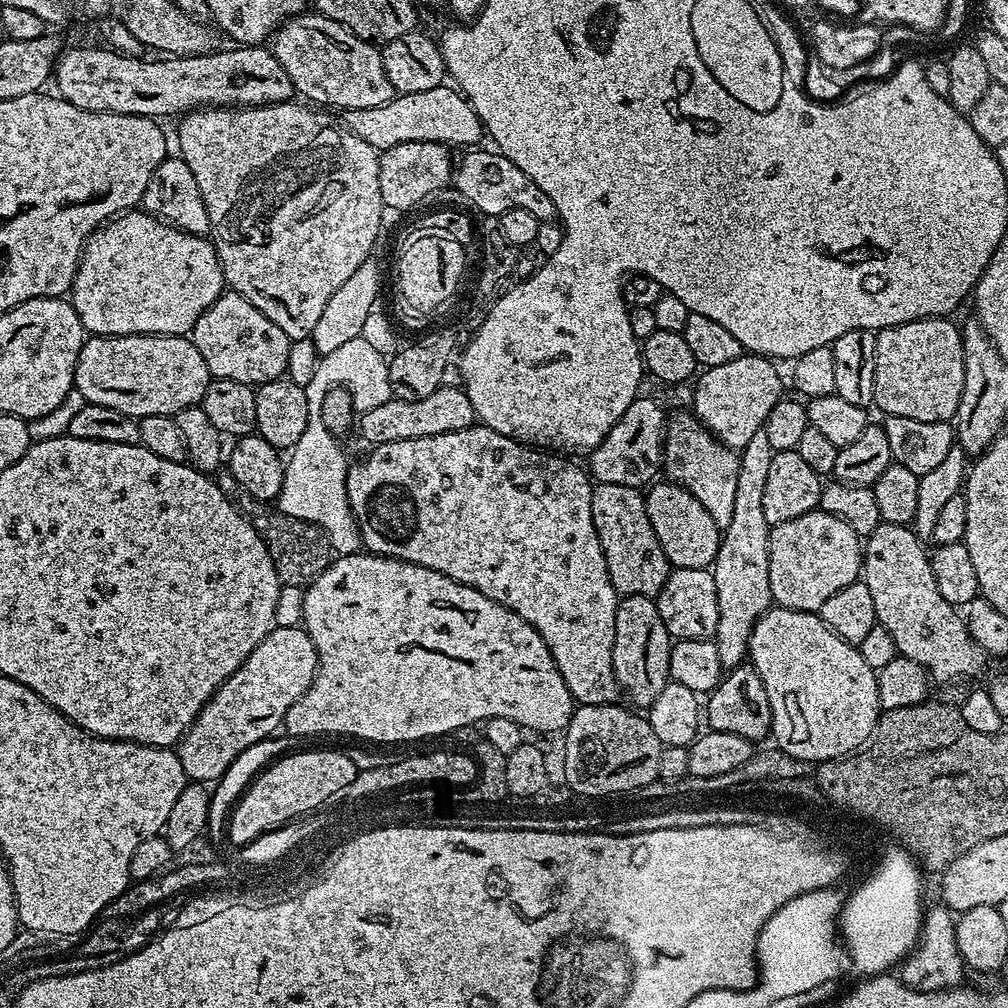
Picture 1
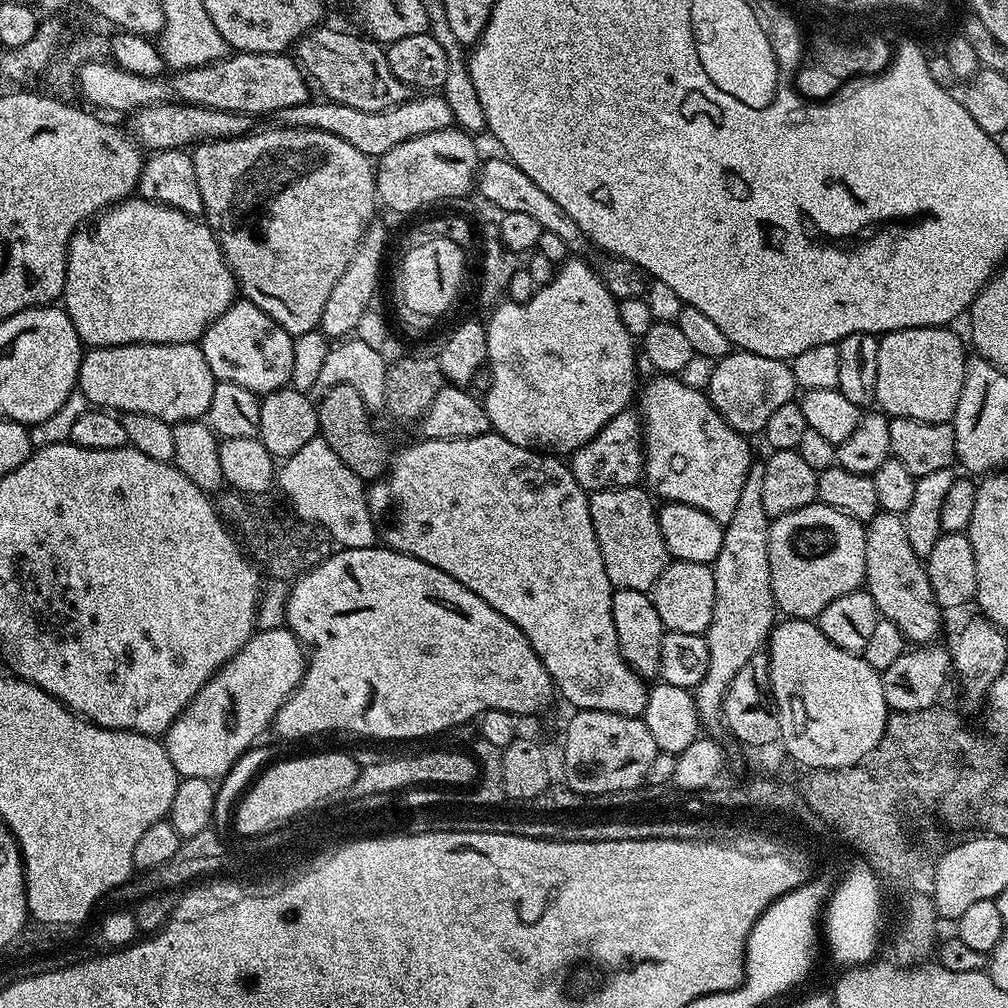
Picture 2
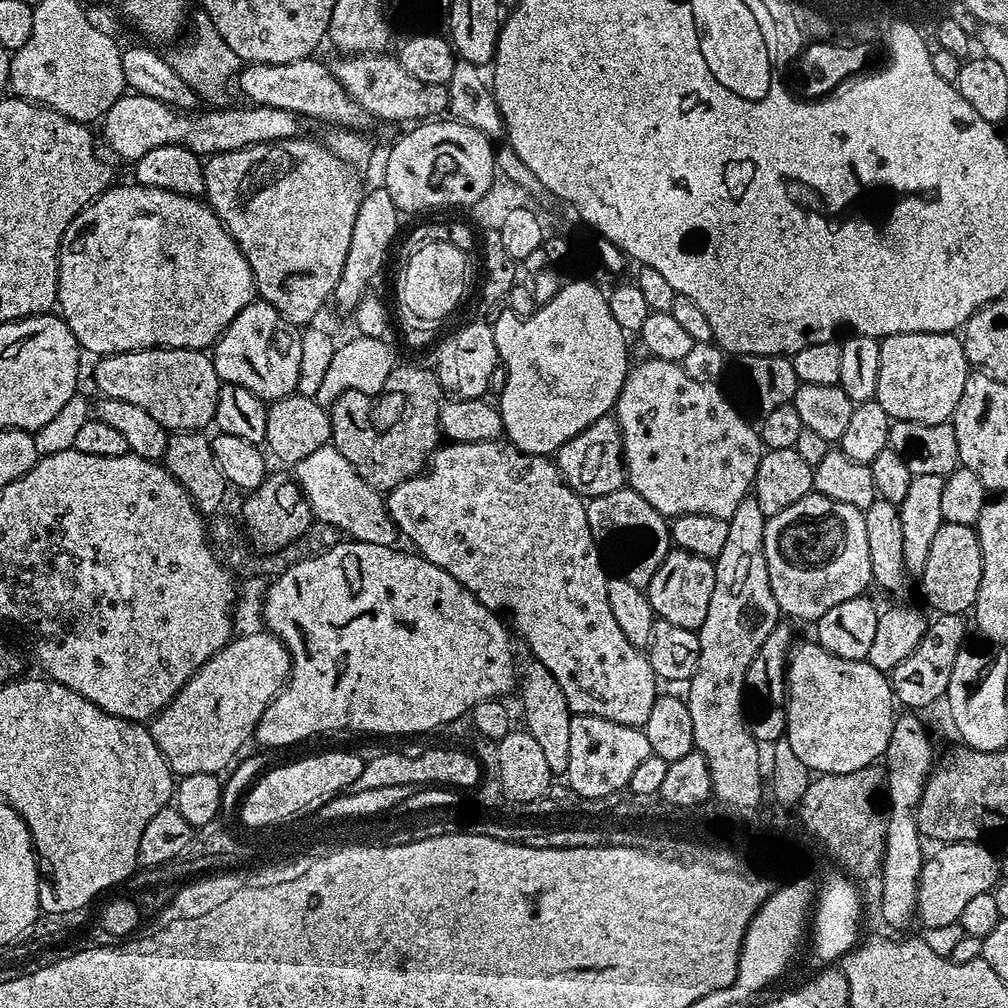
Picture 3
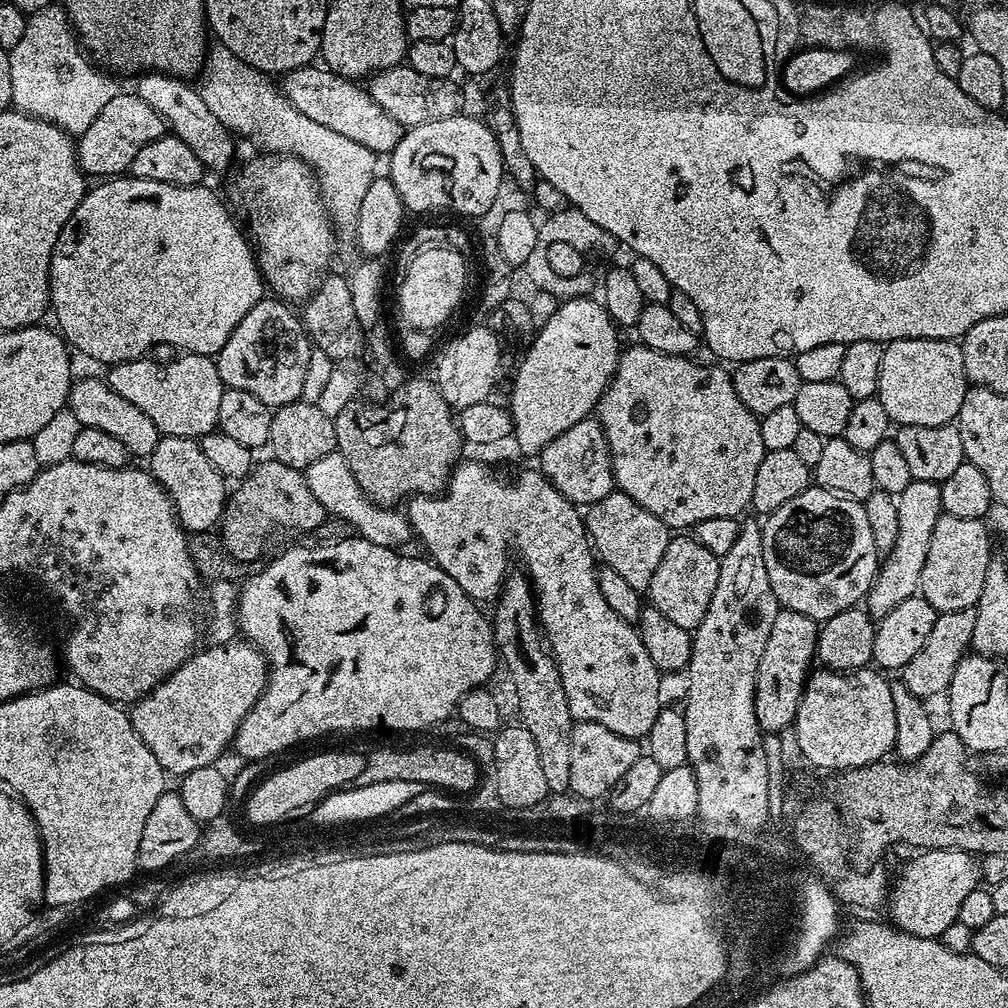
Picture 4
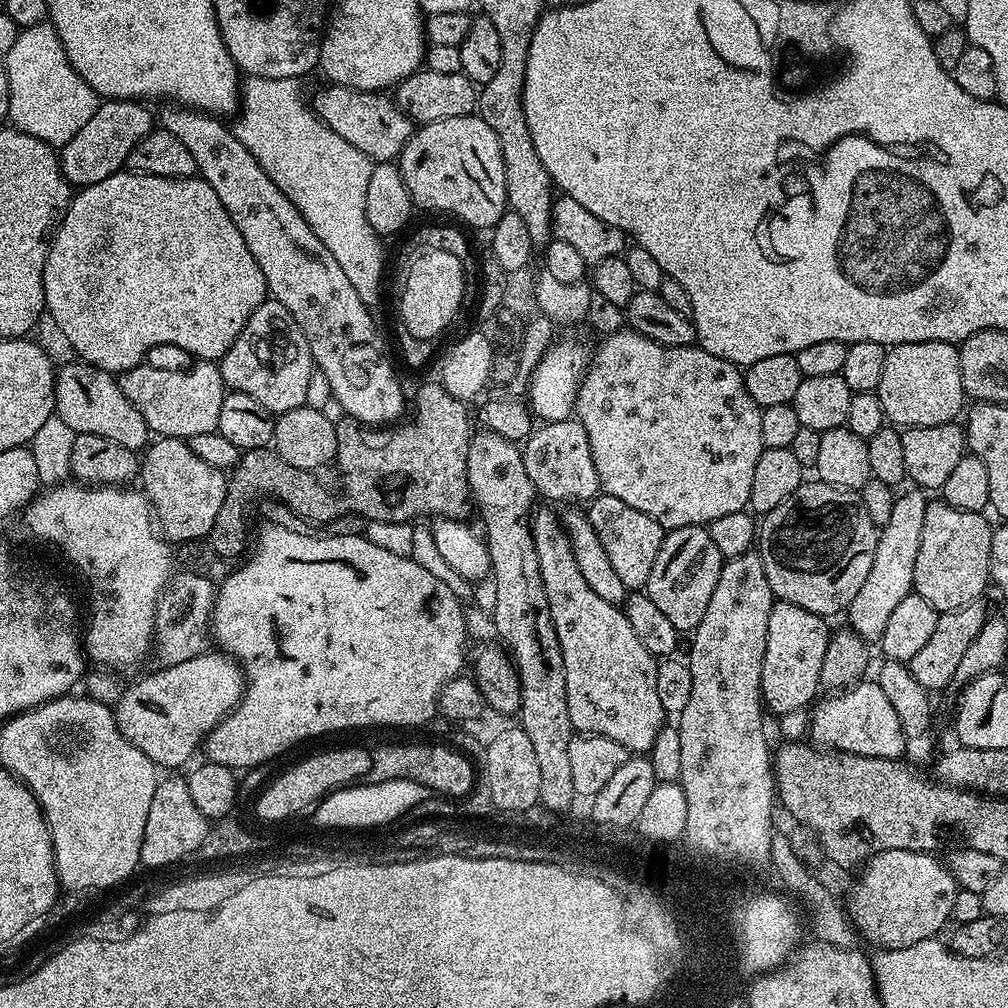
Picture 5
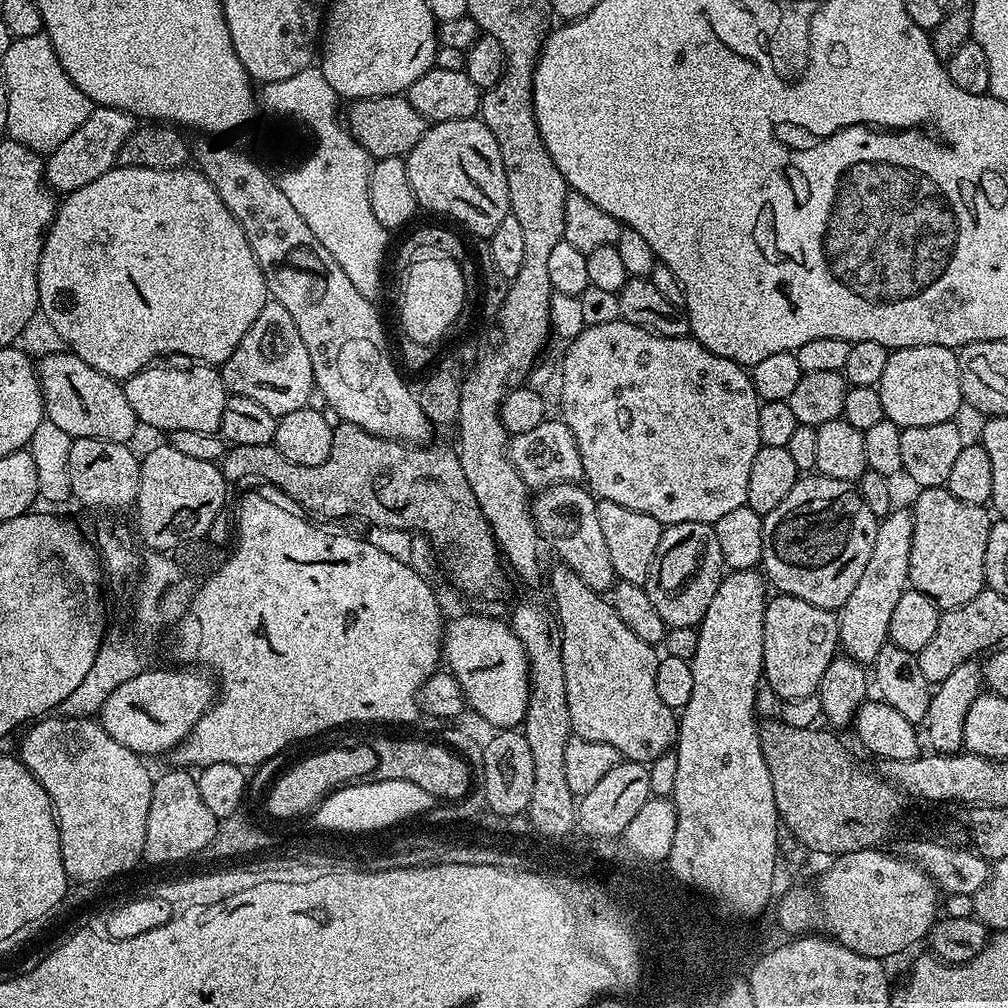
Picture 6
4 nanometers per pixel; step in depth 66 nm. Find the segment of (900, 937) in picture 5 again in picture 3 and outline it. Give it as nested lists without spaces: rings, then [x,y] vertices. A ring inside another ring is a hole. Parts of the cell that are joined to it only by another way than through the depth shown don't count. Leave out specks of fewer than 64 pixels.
[[[984,842],[946,844],[935,850],[937,852],[932,857],[929,855],[920,868],[916,916],[928,928],[948,928],[959,921],[963,908],[975,896],[995,889],[1001,879],[1000,862],[997,853]]]

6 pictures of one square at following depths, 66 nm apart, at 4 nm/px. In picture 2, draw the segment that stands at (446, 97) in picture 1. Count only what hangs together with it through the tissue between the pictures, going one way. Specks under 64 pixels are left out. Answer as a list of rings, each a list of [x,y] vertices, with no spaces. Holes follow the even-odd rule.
[[[424,94],[421,96],[424,96],[421,100],[409,98],[403,104],[381,112],[354,110],[354,106],[337,104],[335,100],[324,98],[321,99],[321,104],[309,102],[293,108],[284,108],[279,112],[278,120],[281,125],[289,128],[317,128],[326,134],[334,134],[350,142],[350,146],[362,150],[362,154],[366,154],[369,158],[379,158],[390,150],[394,150],[394,146],[402,142],[413,140],[422,134],[453,127],[454,121],[450,106],[443,95]]]

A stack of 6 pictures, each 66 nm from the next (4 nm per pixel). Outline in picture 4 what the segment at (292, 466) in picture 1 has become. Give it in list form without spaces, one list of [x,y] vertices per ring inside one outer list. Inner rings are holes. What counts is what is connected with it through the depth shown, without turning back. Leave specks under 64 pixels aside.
[[[334,451],[326,458],[318,458],[318,462],[314,462],[306,470],[306,475],[310,490],[314,498],[322,502],[325,513],[350,522],[350,526],[356,528],[356,536],[359,539],[374,542],[374,546],[386,546],[397,550],[403,549],[403,544],[408,539],[413,539],[412,523],[409,522],[407,515],[392,506],[373,504],[371,498],[362,490],[362,486],[358,486],[350,466],[340,457],[339,452]]]

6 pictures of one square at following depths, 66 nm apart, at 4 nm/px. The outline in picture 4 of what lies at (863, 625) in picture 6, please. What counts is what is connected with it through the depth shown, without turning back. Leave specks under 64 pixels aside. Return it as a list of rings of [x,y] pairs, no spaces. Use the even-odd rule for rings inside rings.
[[[912,480],[910,486],[906,486],[906,490],[902,490],[902,494],[896,497],[896,505],[898,506],[898,538],[895,539],[891,550],[883,557],[876,579],[872,581],[872,589],[866,597],[866,611],[876,622],[879,622],[886,614],[890,614],[890,610],[894,610],[898,602],[919,593],[922,566],[926,566],[926,553],[930,551],[930,537],[934,535],[934,526],[942,514],[940,485],[925,480]]]

